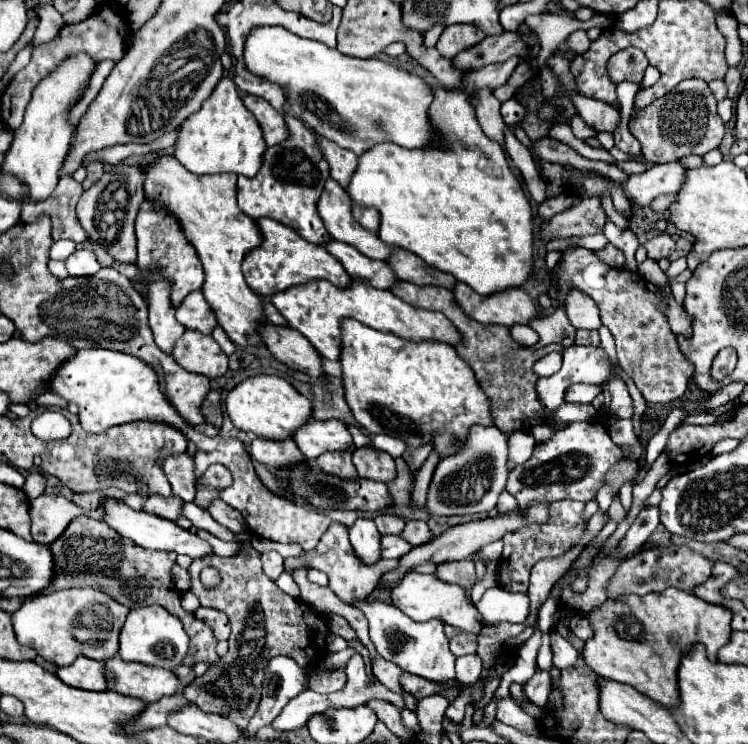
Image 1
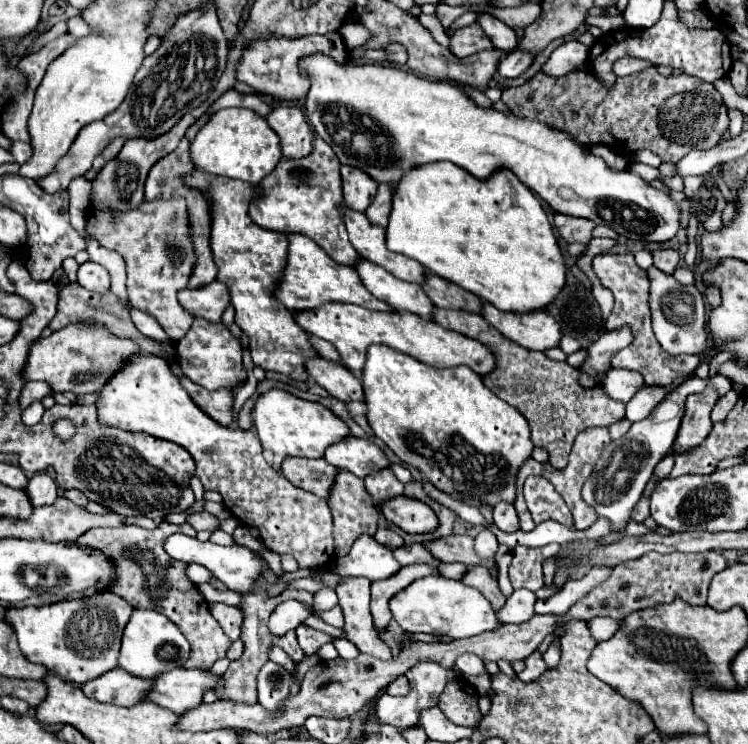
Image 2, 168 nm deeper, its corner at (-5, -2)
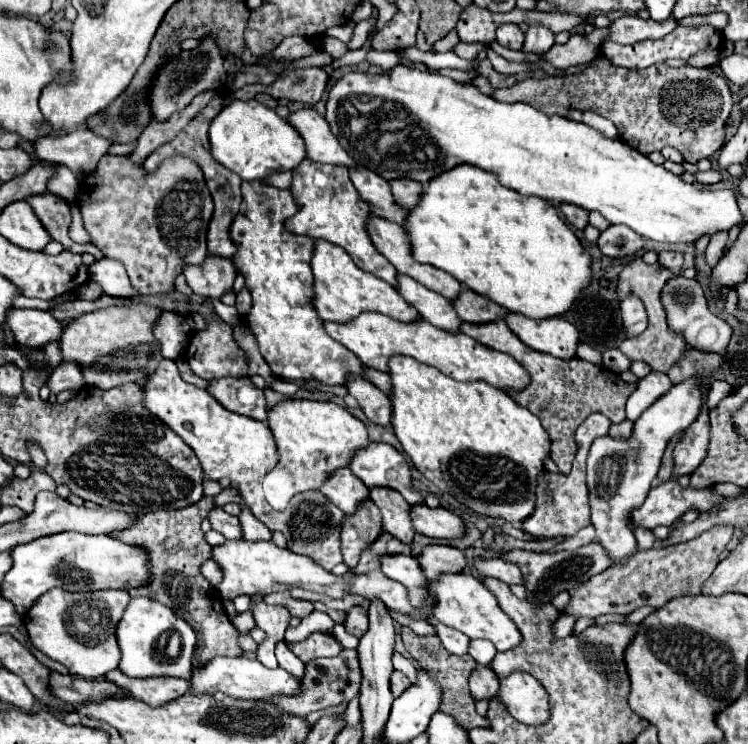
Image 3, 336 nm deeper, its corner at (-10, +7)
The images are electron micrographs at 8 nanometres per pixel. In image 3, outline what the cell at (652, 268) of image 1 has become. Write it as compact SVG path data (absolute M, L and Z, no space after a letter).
M672 276L672 280L666 282L662 290L662 306L666 310L668 328L674 334L680 334L690 348L696 348L702 352L716 352L726 358L728 354L726 348L732 338L732 328L708 310L708 300L698 280L688 280L684 276Z

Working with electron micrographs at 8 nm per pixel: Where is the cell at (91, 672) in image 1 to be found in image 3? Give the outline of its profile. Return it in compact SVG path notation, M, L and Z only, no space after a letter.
M112 670L106 674L106 680L118 684L118 688L126 688L130 696L136 700L146 702L148 706L162 706L178 696L184 696L188 692L188 682L182 678L130 678L124 672Z

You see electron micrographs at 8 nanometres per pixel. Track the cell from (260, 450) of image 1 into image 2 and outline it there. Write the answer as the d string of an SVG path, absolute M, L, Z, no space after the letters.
M285 459L283 475L299 489L313 493L321 499L327 499L331 493L331 487L335 483L335 477L339 475L339 469L329 465L323 459Z

